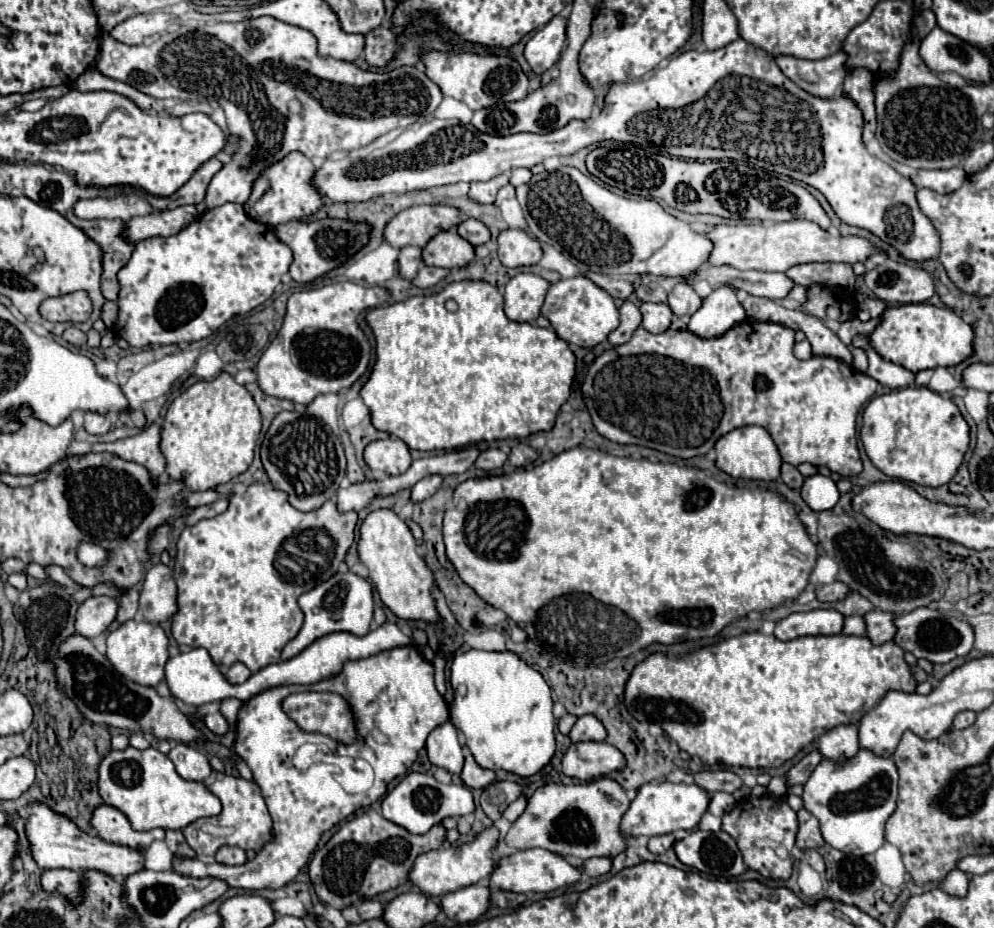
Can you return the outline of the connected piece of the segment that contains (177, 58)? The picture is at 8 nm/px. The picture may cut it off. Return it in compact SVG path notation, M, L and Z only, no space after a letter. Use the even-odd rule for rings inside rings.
M273 17L247 19L241 23L193 23L189 27L181 27L175 33L159 37L149 47L119 45L117 41L111 41L109 35L105 35L101 43L101 53L97 57L97 69L103 75L119 79L155 99L175 97L181 101L197 103L215 99L223 107L227 115L229 141L237 143L239 151L233 155L233 161L223 165L223 169L211 179L207 195L197 207L199 213L223 203L243 205L249 199L251 185L259 177L259 173L291 151L301 151L309 159L327 159L337 151L365 147L393 129L405 129L413 125L425 113L427 117L433 115L443 99L441 89L419 67L399 67L389 73L361 71L353 63L335 61L333 57L319 55L317 41L309 31L295 29L295 25L275 21ZM293 99L301 103L301 113L297 115L293 115L287 107L287 103Z

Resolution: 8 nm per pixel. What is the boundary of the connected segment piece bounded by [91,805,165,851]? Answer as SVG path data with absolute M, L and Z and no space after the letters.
M101 805L99 809L95 809L95 817L91 819L91 823L101 839L109 843L141 849L141 851L145 851L153 841L165 839L163 829L151 829L143 833L135 831L123 813L109 805Z

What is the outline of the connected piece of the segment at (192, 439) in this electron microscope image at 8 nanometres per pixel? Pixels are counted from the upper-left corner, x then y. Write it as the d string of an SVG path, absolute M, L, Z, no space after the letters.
M221 373L213 381L197 381L185 393L181 393L167 409L161 429L161 453L167 461L167 477L185 485L185 491L207 491L231 481L233 477L245 473L253 463L257 437L261 433L259 409L251 393L239 385L229 373Z

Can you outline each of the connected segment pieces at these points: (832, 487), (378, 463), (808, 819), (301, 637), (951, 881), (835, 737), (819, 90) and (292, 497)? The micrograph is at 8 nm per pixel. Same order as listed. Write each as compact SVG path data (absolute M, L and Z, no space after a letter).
M815 475L805 479L805 485L801 487L801 497L813 511L819 513L819 511L833 509L839 503L841 495L831 477Z
M401 439L373 441L365 447L365 461L373 471L385 471L389 475L403 475L411 463L411 451Z
M807 809L797 811L799 817L799 837L797 837L797 847L801 849L819 849L825 845L823 835L819 831L819 819L809 813Z
M351 571L349 573L337 573L329 581L319 583L315 589L303 593L299 597L299 607L305 613L305 623L303 623L299 635L283 647L283 651L281 651L283 661L299 655L313 641L317 641L319 637L325 637L329 633L335 633L335 631L345 631L345 633L353 633L353 635L359 635L359 637L367 635L371 621L373 621L371 583L361 579L359 575L355 575Z
M953 869L953 871L941 881L939 887L941 887L945 893L963 897L963 895L967 895L967 885L969 885L967 873L963 873L963 871L959 871L959 869Z
M837 725L817 739L817 749L833 761L847 761L859 753L859 725Z
M837 51L821 61L797 57L775 57L775 61L791 81L815 97L835 97L847 75L847 53L843 51Z
M299 411L279 413L261 445L261 461L271 479L271 485L285 491L289 503L299 511L315 511L331 499L345 477L345 453L341 439L323 421Z

